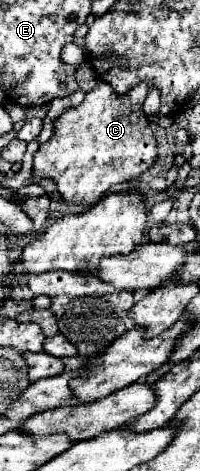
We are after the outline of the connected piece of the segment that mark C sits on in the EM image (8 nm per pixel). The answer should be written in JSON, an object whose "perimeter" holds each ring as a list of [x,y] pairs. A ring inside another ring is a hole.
{"perimeter":[[[97,83],[83,99],[81,105],[75,109],[67,109],[59,119],[57,119],[57,129],[53,137],[47,143],[41,143],[39,151],[35,153],[33,159],[33,177],[29,183],[39,183],[41,179],[53,179],[57,185],[57,193],[61,199],[69,205],[93,205],[95,201],[101,199],[113,185],[125,183],[143,171],[147,171],[155,159],[159,157],[157,143],[153,137],[153,131],[149,127],[149,121],[143,113],[143,101],[147,97],[147,85],[141,83],[139,87],[133,87],[127,95],[115,95],[111,91],[109,83]]]}

